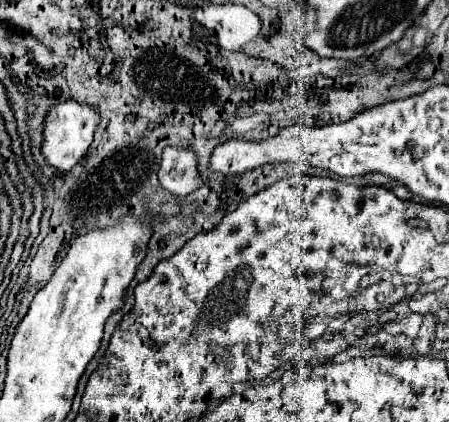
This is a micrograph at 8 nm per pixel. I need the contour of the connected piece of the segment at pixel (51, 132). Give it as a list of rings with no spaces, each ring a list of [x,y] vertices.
[[[67,100],[55,106],[45,122],[45,144],[43,144],[45,162],[61,172],[69,172],[73,166],[77,166],[83,160],[85,150],[91,146],[97,122],[99,122],[99,112],[93,106],[83,106],[77,104],[75,100]]]

